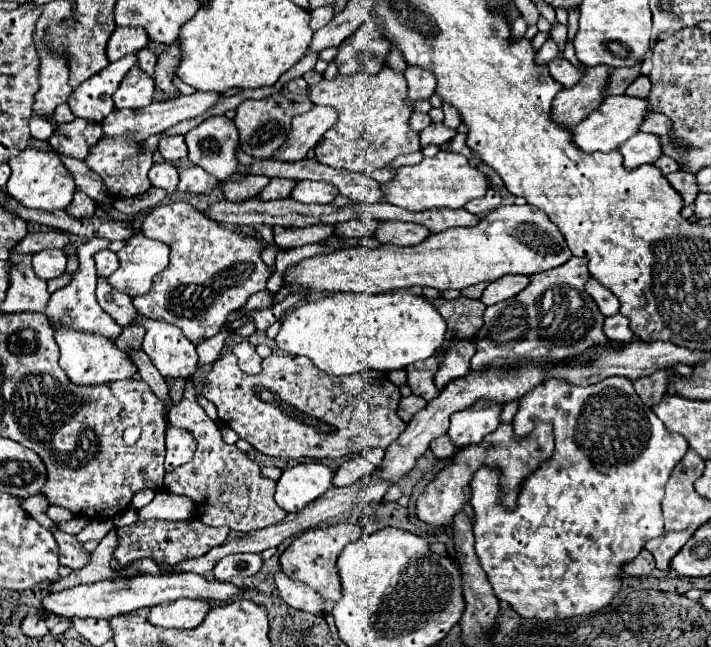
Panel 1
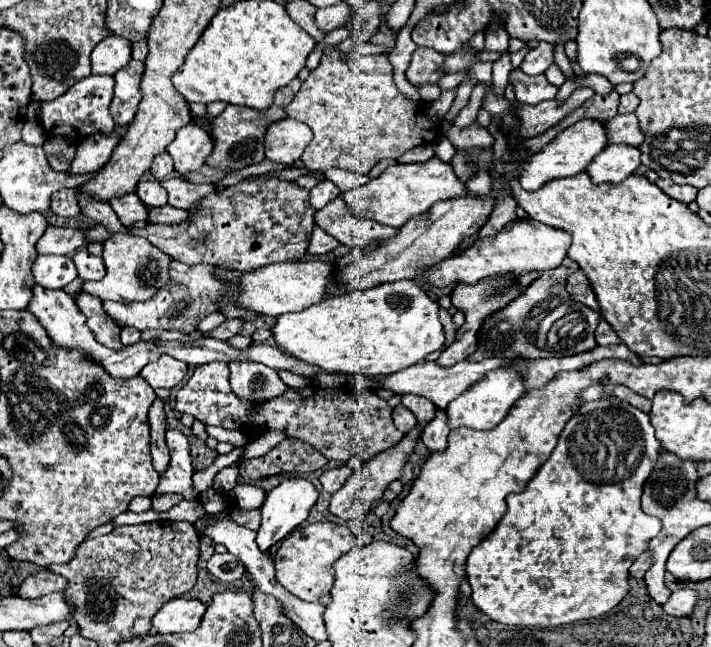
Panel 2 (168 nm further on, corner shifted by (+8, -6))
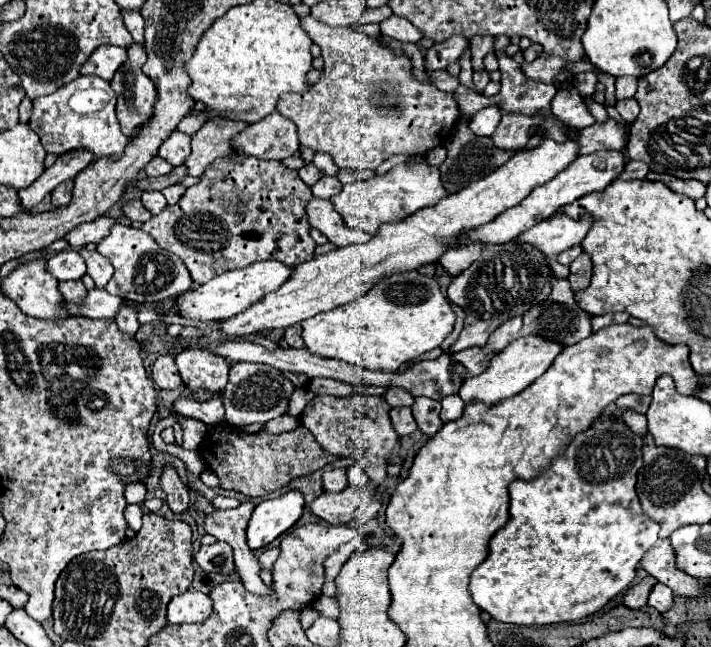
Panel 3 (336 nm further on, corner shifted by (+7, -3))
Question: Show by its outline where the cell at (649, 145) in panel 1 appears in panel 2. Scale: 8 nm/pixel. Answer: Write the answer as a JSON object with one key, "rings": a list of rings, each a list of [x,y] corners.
{"rings":[[[609,145],[587,165],[587,175],[595,185],[599,183],[621,183],[641,165],[641,153],[631,145]]]}

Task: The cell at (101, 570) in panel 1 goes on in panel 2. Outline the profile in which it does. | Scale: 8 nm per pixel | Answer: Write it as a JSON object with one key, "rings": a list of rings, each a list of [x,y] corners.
{"rings":[[[41,569],[41,571],[25,577],[21,581],[21,585],[17,587],[15,595],[23,597],[23,599],[37,599],[41,595],[61,591],[65,585],[67,585],[67,581],[61,575],[57,575],[49,569]]]}

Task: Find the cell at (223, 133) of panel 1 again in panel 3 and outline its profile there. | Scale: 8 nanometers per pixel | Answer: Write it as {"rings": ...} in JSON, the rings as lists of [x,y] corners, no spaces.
{"rings":[[[174,130],[172,136],[160,146],[158,150],[158,156],[162,156],[166,162],[170,162],[172,166],[180,166],[188,160],[188,154],[190,154],[190,136],[180,132],[180,130]]]}

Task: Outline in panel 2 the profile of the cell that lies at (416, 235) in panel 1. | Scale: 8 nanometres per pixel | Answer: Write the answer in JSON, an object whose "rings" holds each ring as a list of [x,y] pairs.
{"rings":[[[341,197],[315,211],[315,225],[351,249],[365,247],[377,239],[393,237],[397,231],[393,227],[383,227],[371,219],[355,219]]]}

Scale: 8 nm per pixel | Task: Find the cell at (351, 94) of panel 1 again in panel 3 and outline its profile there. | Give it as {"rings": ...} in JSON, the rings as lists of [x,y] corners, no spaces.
{"rings":[[[312,14],[300,18],[302,28],[322,48],[324,68],[316,84],[300,94],[282,94],[276,110],[290,118],[298,128],[300,144],[314,152],[330,154],[340,168],[376,170],[386,158],[394,154],[422,154],[438,144],[446,144],[458,120],[458,104],[452,92],[440,92],[432,84],[412,80],[412,64],[406,56],[394,56],[390,48],[380,46],[374,38],[364,36],[356,28],[332,28],[318,22]]]}

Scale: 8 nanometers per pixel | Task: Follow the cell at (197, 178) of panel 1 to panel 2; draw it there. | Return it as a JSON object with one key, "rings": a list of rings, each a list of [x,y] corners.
{"rings":[[[171,177],[165,181],[165,191],[169,195],[169,205],[177,209],[189,209],[195,201],[213,193],[213,185],[193,185],[181,177]]]}

